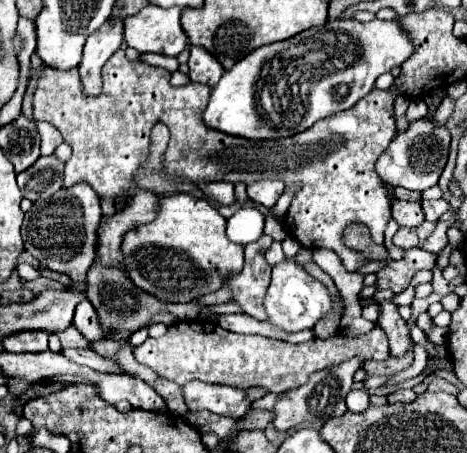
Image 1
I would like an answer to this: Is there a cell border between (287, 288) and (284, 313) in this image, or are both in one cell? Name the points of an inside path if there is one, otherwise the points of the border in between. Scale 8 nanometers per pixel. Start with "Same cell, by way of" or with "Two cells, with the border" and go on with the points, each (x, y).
Same cell, by way of (285, 301)

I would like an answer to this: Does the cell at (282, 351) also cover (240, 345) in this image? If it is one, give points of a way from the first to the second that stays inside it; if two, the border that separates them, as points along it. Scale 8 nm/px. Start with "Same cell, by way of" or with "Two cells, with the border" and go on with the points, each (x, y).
Same cell, by way of (261, 353)

